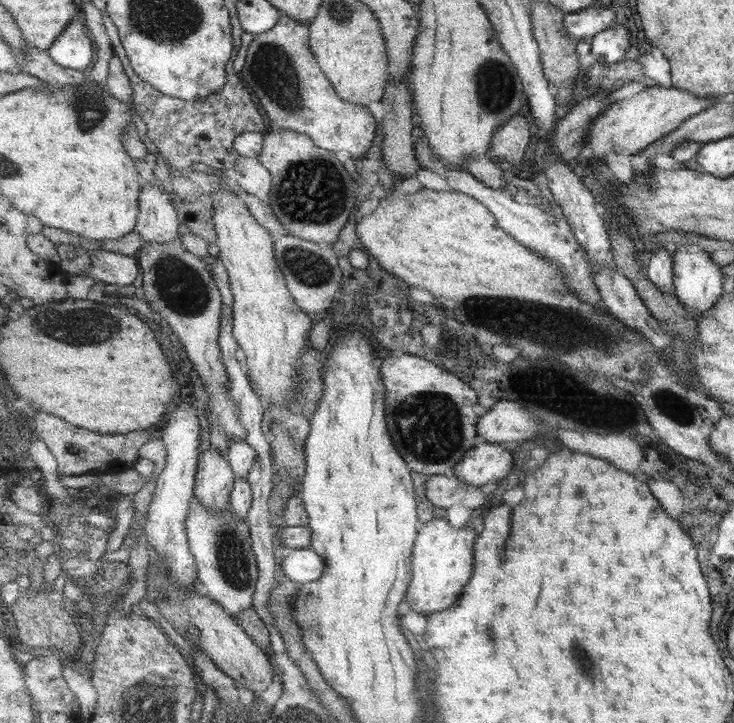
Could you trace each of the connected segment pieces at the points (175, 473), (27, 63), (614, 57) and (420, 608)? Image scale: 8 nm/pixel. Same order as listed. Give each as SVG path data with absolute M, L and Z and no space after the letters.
M187 398L183 400L183 404L177 404L173 409L171 416L167 419L167 426L163 430L159 430L158 437L165 441L168 455L166 458L166 465L162 472L156 479L155 493L152 495L152 500L148 506L148 521L144 526L146 532L145 543L154 546L170 571L168 577L179 586L201 587L198 580L198 564L195 562L194 554L190 545L190 538L186 531L186 520L192 511L191 499L194 497L194 490L196 487L196 475L198 472L198 463L200 462L199 443L201 438L201 423L197 413L192 408L193 402L187 404Z
M31 47L28 51L19 53L18 57L23 72L36 76L53 87L76 87L87 78L82 70L70 69L55 62L48 51Z
M616 22L592 38L591 53L597 61L613 64L620 60L626 60L625 54L631 46L629 28Z
M436 518L419 526L412 583L405 600L412 610L427 617L435 612L443 612L458 602L464 588L472 580L477 538L475 528L455 528L446 518Z

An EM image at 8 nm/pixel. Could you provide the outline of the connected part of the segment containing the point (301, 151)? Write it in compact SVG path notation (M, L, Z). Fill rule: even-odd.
M272 129L264 133L264 149L258 159L271 171L273 182L269 205L279 218L279 222L289 230L289 234L319 244L335 244L343 228L350 223L358 202L355 198L357 192L354 192L352 175L349 175L345 166L337 160L337 154L321 148L311 136L302 132Z

